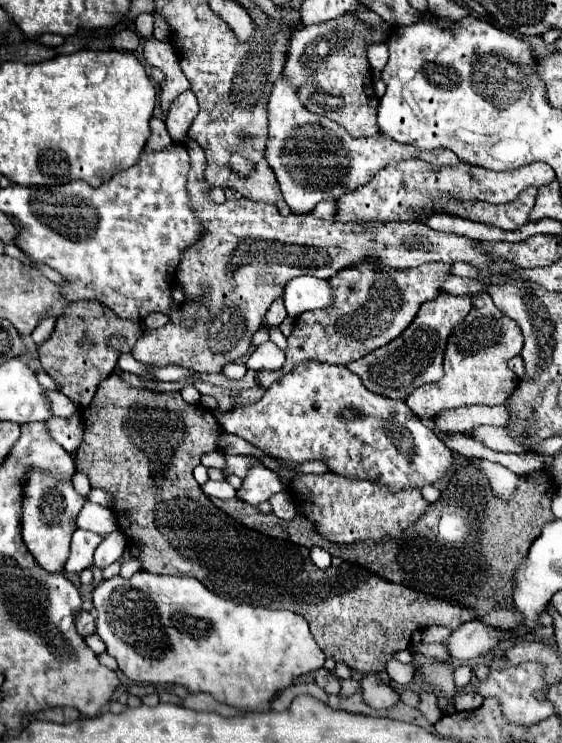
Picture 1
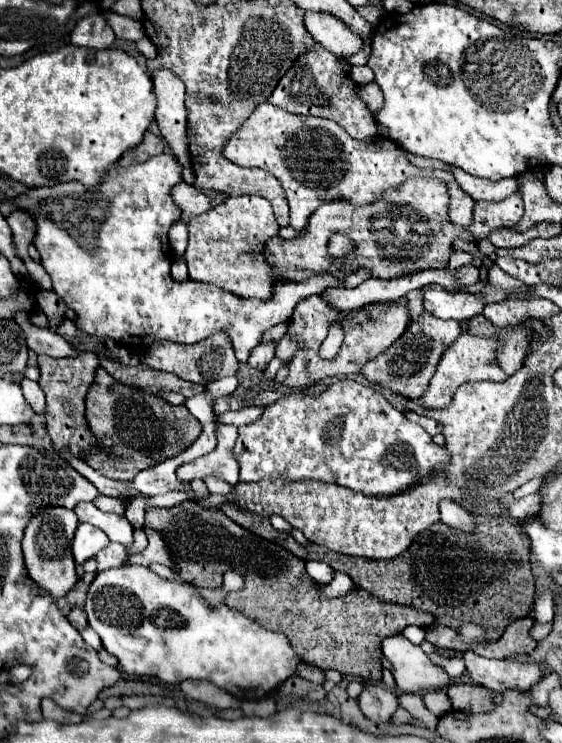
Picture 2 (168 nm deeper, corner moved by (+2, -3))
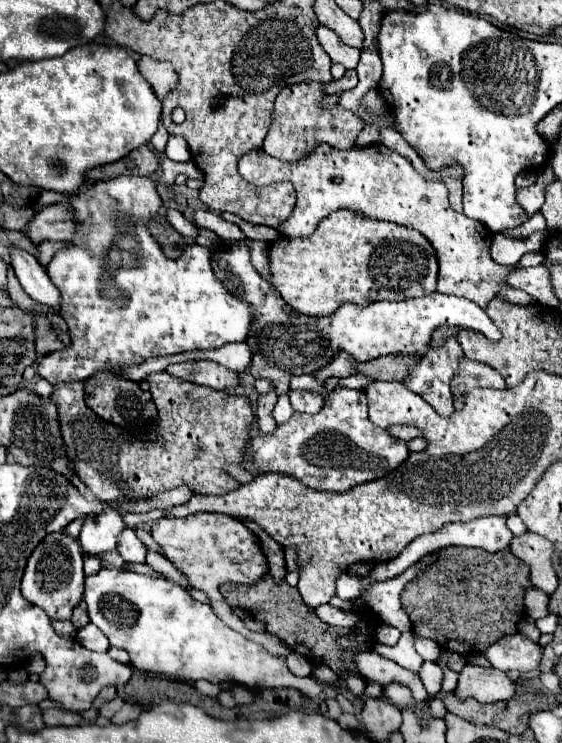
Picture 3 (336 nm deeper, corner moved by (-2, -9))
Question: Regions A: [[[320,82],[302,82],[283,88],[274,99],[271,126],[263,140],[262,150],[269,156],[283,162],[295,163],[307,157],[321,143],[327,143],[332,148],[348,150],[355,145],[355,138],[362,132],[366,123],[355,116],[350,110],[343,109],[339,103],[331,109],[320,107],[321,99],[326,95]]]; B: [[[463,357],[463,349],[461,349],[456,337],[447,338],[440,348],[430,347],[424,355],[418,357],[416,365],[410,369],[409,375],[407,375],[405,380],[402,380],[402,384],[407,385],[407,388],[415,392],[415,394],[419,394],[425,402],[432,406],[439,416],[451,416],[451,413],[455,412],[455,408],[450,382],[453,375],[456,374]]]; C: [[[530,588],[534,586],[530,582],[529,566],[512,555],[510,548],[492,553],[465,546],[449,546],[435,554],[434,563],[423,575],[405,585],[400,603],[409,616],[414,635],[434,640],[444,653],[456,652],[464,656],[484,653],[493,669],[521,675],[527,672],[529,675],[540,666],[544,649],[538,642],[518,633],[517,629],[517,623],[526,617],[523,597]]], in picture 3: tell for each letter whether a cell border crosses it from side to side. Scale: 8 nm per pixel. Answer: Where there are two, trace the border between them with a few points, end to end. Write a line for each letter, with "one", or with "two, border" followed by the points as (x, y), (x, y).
A: one
B: one
C: two, border (517, 633), (504, 635), (495, 641), (484, 653)

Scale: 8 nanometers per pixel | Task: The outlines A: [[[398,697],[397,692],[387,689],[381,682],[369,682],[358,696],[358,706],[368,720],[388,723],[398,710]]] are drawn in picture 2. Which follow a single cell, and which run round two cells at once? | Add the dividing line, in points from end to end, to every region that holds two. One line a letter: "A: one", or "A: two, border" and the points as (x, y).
A: one

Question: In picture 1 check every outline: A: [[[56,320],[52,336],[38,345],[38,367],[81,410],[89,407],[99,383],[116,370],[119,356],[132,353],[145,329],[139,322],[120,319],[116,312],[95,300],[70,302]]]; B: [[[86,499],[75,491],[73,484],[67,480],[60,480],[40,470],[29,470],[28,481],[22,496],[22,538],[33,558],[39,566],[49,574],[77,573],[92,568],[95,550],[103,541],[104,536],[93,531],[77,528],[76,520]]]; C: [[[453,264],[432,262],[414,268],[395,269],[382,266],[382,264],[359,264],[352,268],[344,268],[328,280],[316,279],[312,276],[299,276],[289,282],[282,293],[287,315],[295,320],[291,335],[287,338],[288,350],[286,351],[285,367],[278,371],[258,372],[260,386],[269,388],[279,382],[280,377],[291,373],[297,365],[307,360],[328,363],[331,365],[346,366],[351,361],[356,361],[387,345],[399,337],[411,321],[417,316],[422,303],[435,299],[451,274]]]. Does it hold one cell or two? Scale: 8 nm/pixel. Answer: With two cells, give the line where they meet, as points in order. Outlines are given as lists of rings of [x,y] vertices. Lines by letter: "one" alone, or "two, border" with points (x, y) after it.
A: one
B: two, border (78, 528), (70, 539), (69, 553), (64, 563), (65, 571)
C: two, border (328, 280), (333, 295), (333, 301), (330, 305), (325, 308), (305, 310), (294, 319)

